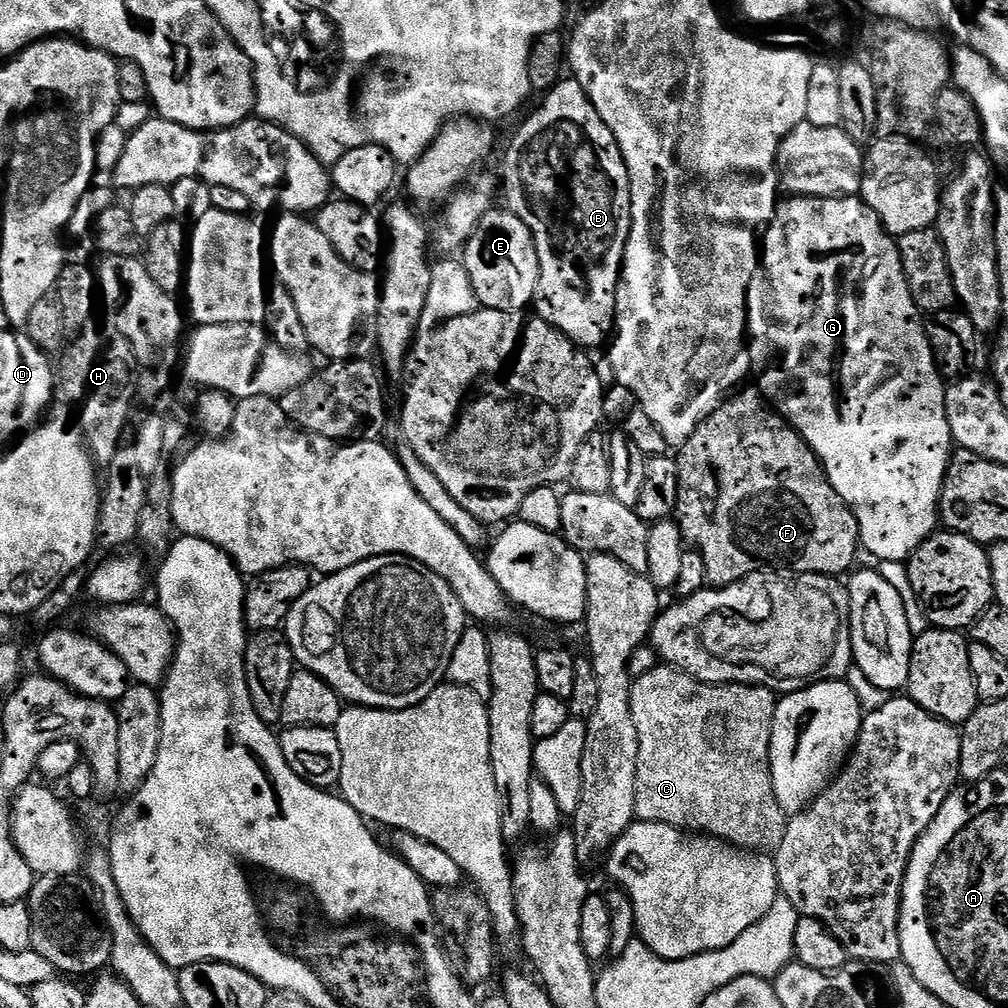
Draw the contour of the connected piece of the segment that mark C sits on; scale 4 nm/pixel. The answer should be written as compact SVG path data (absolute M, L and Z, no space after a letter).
M676 668L641 671L632 680L630 694L630 710L638 734L636 820L658 822L689 834L715 836L746 852L775 853L788 828L774 794L768 761L777 699L777 693L752 684L699 684Z

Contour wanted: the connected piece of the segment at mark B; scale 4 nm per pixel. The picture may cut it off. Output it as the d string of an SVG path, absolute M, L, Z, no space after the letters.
M575 78L561 79L560 83L548 89L540 108L536 108L528 116L528 121L516 132L516 137L512 140L512 152L516 156L508 156L504 164L512 168L505 174L504 180L510 187L520 188L524 191L524 200L528 203L528 208L519 209L518 215L524 220L532 232L533 240L536 243L538 262L540 263L540 277L535 289L534 312L540 316L547 324L551 324L560 332L564 333L573 344L581 349L596 348L600 343L607 341L613 335L616 323L616 287L620 285L620 269L624 267L624 247L630 234L632 225L632 199L630 198L630 178L626 170L626 162L620 153L618 142L614 134L602 122L598 110L588 101L588 95L582 90L582 86Z

